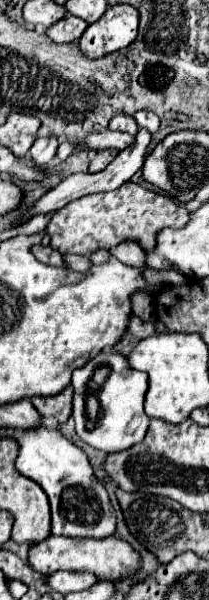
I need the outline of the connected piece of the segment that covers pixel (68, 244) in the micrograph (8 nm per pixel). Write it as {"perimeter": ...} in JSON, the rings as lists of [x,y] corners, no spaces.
{"perimeter":[[[127,181],[115,191],[85,195],[55,211],[47,225],[47,233],[51,237],[51,247],[55,251],[89,257],[97,249],[111,249],[113,245],[127,239],[133,239],[145,251],[151,251],[155,247],[157,231],[161,231],[163,227],[179,229],[187,223],[189,211],[177,201],[173,201],[169,195],[147,191],[145,187]]]}

